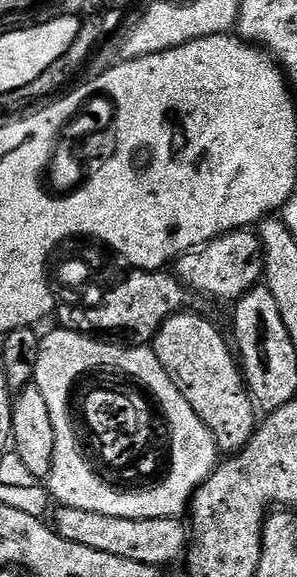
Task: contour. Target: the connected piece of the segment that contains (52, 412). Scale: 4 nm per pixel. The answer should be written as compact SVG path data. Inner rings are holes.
M59 327L57 331L41 337L38 361L34 367L36 387L40 394L44 394L44 402L48 402L48 414L52 418L54 431L54 457L48 477L51 497L63 508L92 510L92 514L106 514L108 518L169 520L181 517L181 512L191 507L199 486L213 474L220 463L220 449L208 426L204 426L196 410L188 406L184 394L180 394L180 390L174 385L164 366L160 366L160 358L156 358L153 347L115 347L110 342L101 344L90 336L81 336L78 330ZM114 366L126 368L126 372L134 372L134 376L142 376L142 380L146 380L146 384L150 384L150 388L154 388L154 392L161 397L165 412L169 413L170 423L174 424L174 472L168 474L168 478L164 478L153 488L127 490L111 484L109 479L99 475L86 459L82 442L76 434L72 434L68 423L68 386L78 380L78 372L90 374L95 370L105 370Z

